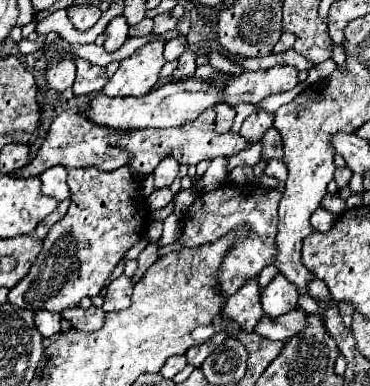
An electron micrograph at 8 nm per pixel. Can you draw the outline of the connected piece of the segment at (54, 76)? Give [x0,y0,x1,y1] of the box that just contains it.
[47,58,75,92]

